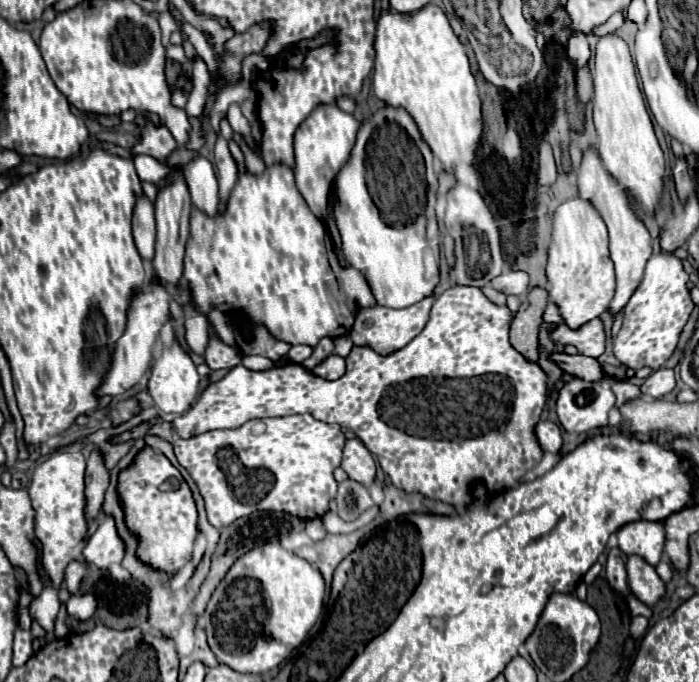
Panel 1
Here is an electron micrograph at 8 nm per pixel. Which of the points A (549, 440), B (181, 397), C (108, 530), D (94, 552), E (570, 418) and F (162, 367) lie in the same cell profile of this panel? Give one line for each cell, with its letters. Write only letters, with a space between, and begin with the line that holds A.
A
B F
C D
E

